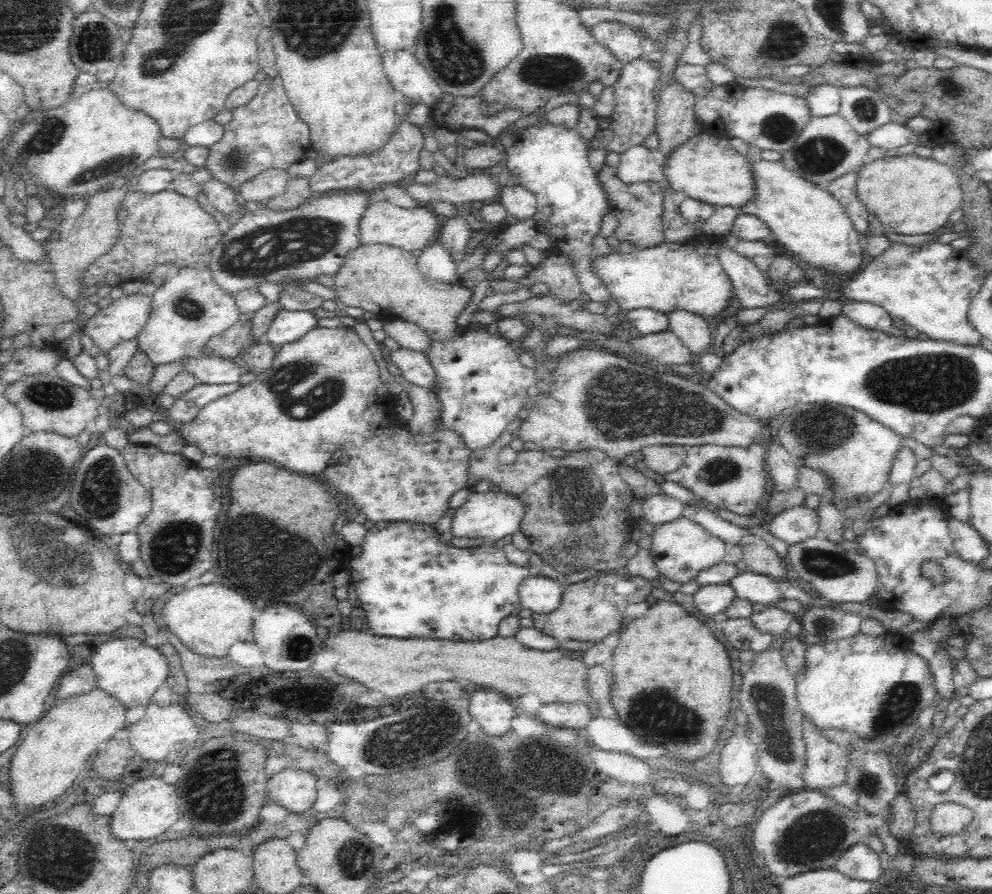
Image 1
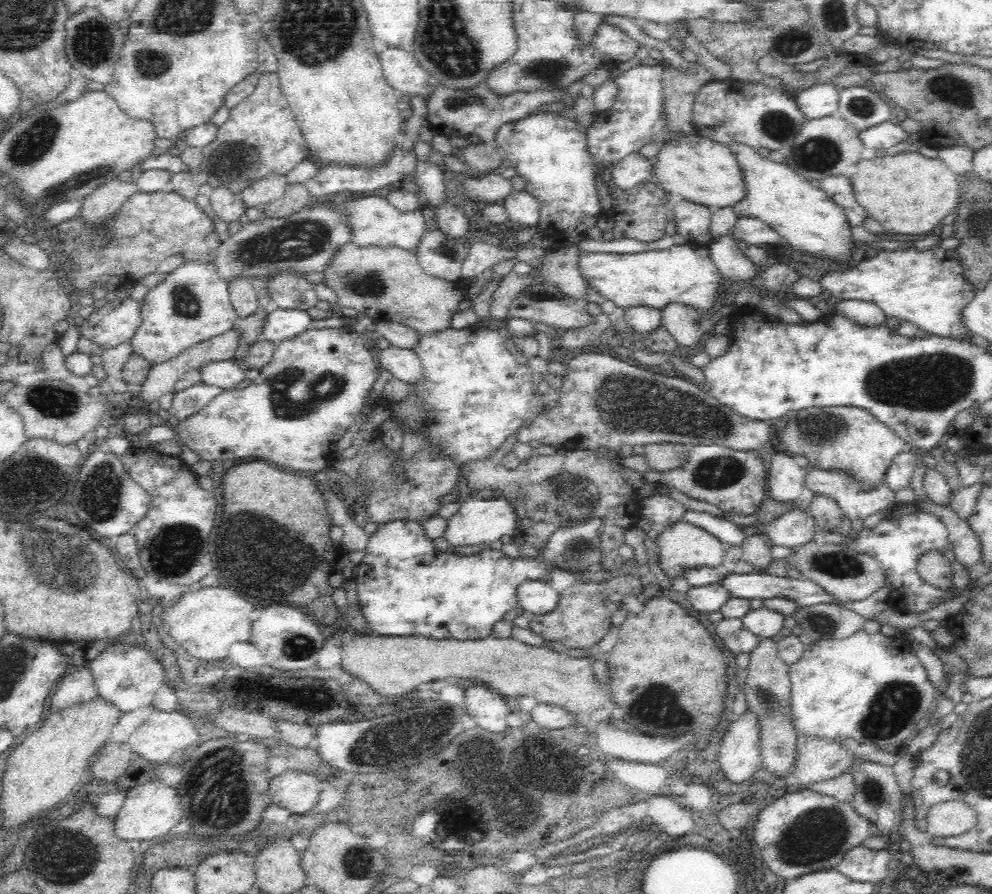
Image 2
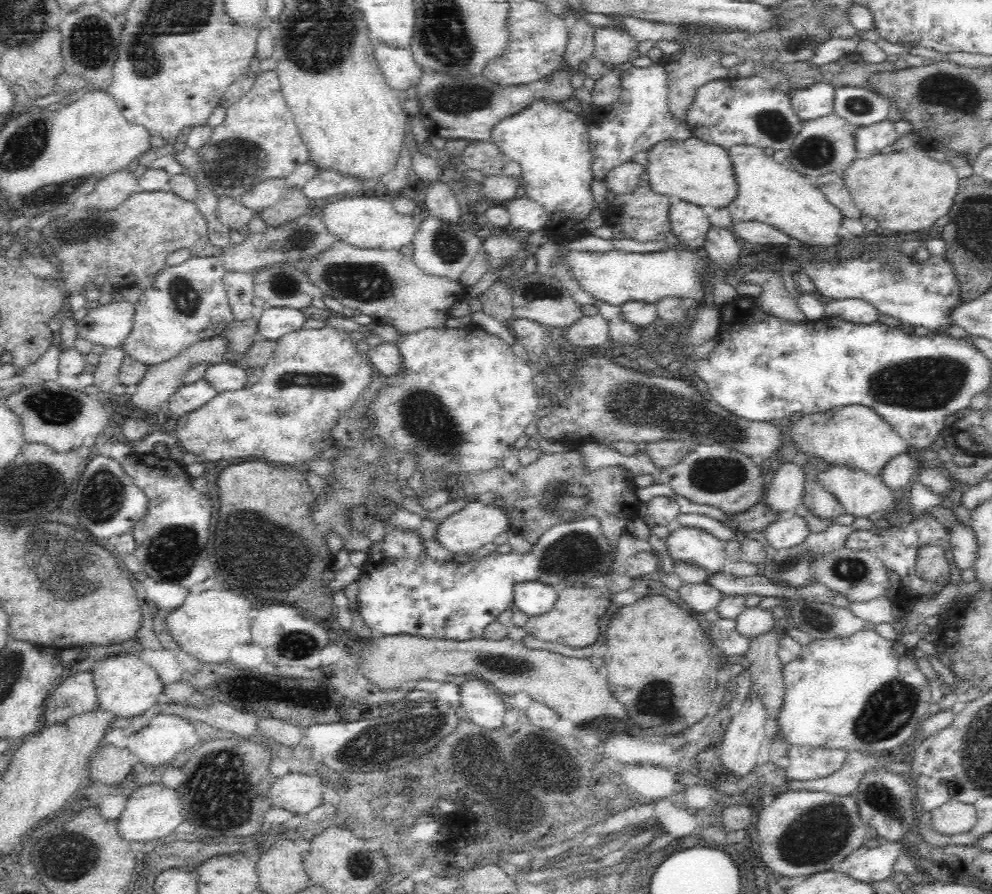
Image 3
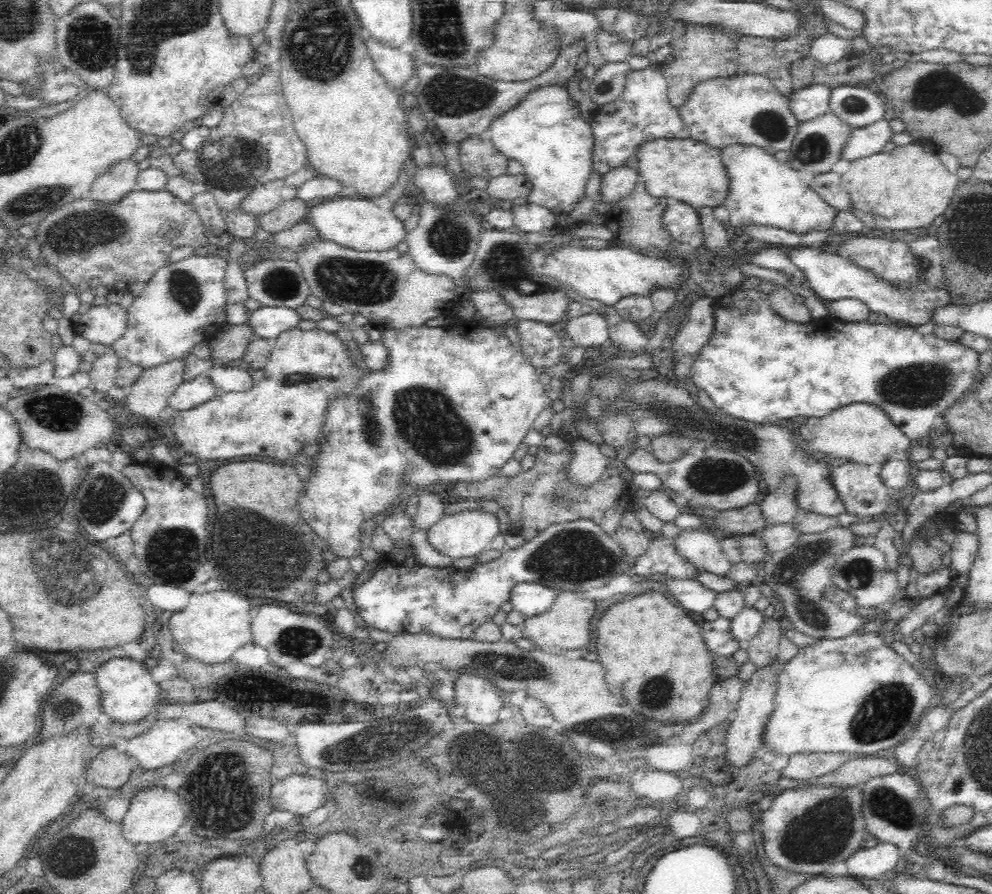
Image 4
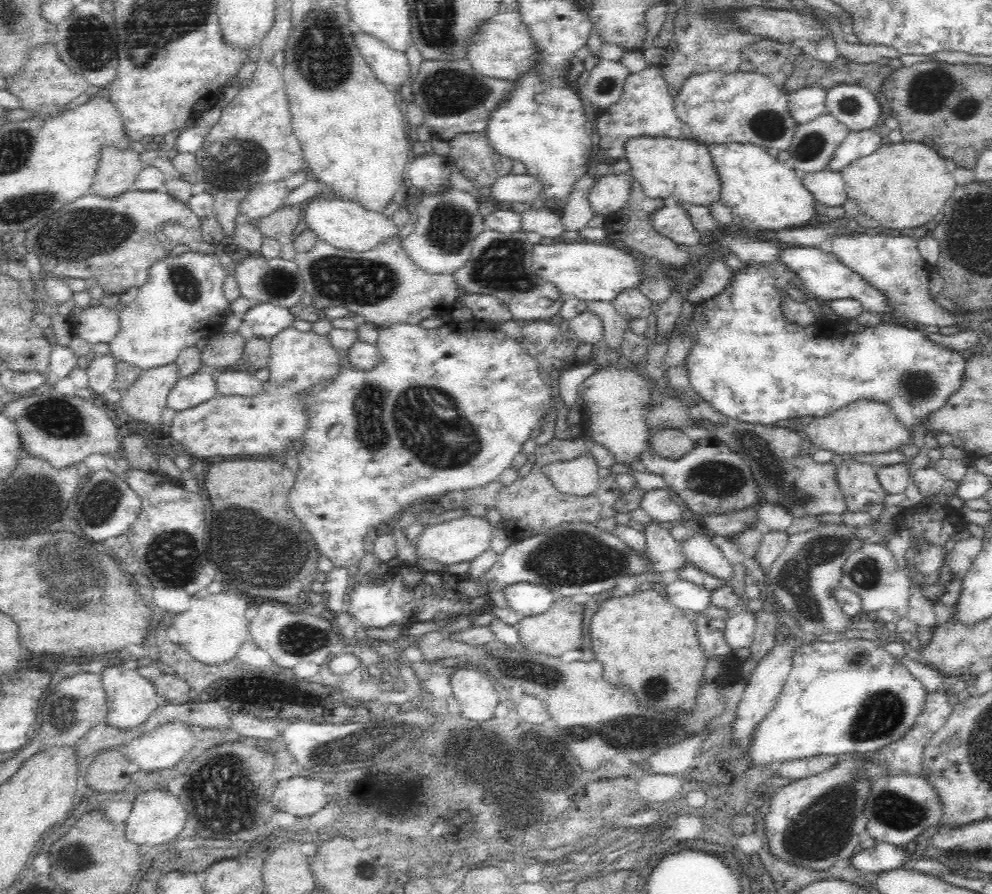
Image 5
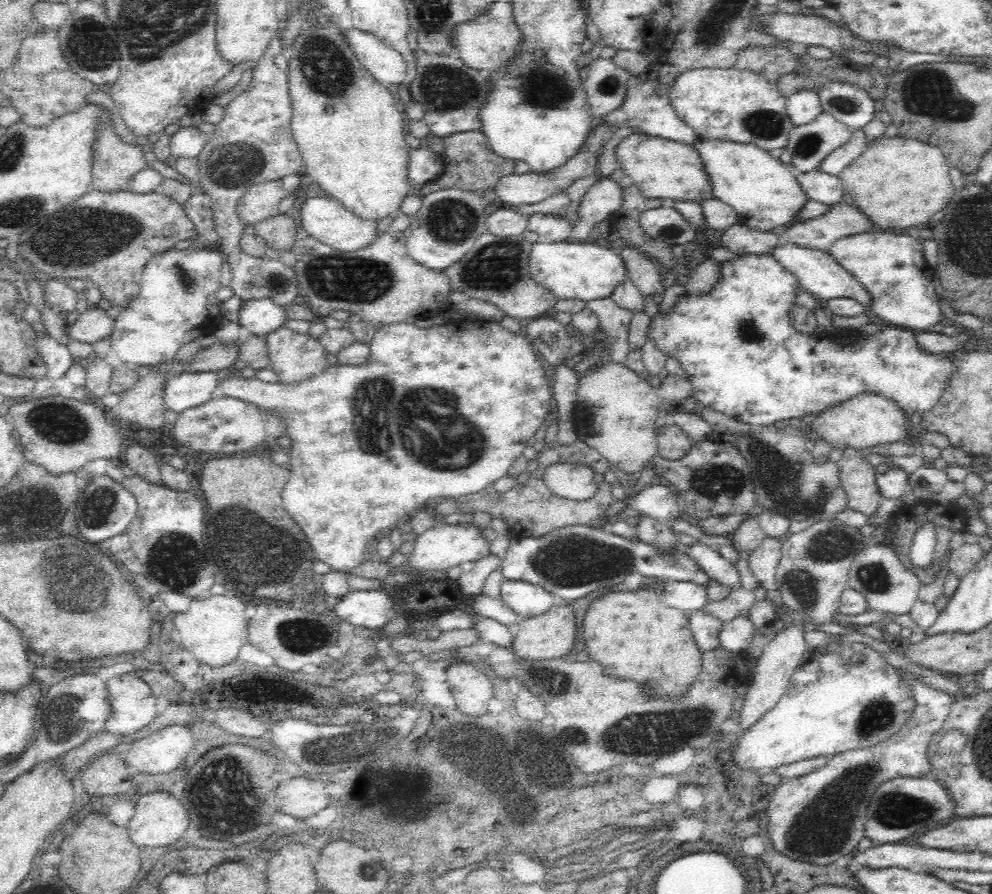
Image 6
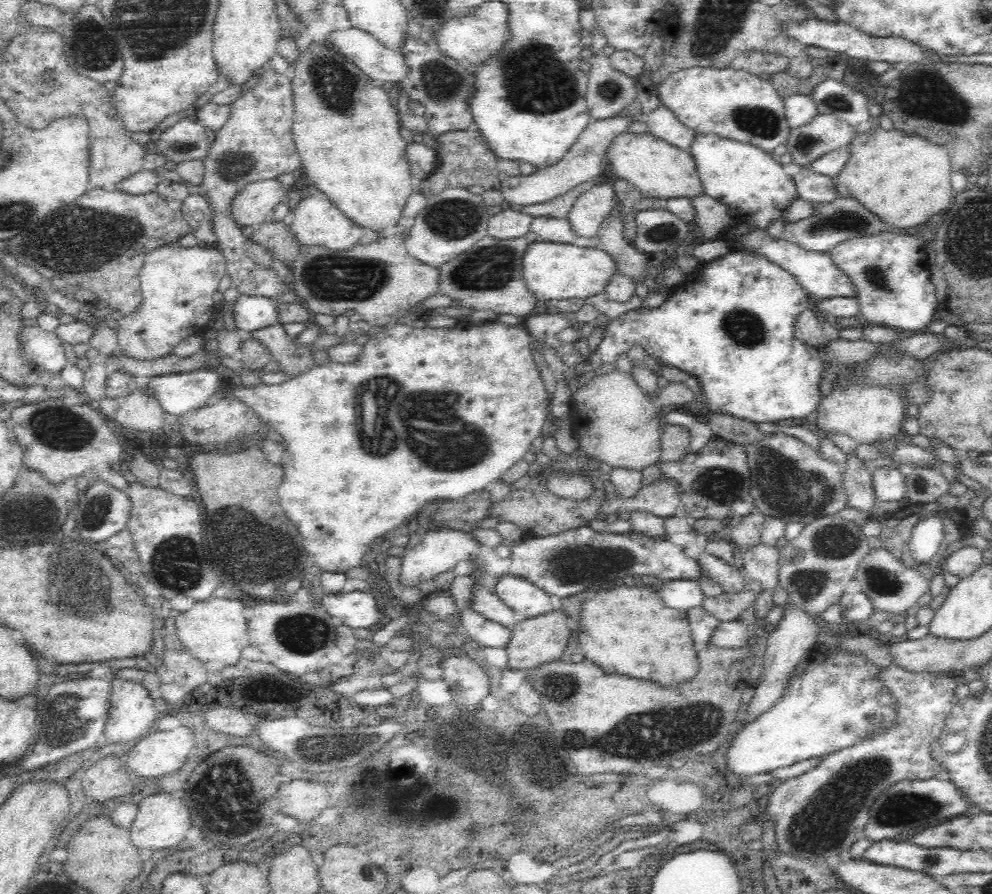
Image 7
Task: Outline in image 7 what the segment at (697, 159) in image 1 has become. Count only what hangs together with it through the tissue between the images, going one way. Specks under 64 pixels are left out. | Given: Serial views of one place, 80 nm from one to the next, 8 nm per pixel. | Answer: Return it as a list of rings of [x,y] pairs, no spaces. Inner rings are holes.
[[[628,131],[618,134],[612,141],[605,158],[610,159],[614,165],[614,173],[638,189],[645,197],[670,198],[696,198],[706,195],[702,179],[698,174],[696,159],[690,150],[678,147],[674,143],[666,142],[651,134],[630,133]]]

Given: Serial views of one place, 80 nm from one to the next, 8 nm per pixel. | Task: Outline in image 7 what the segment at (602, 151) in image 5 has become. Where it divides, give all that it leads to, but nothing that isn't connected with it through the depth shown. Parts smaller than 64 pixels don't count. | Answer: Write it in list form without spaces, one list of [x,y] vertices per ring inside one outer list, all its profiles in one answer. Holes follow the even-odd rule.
[[[650,71],[633,77],[635,97],[615,116],[632,123],[642,122],[646,124],[648,134],[689,150],[697,132],[682,124],[674,112],[664,106],[658,84],[651,79],[652,74]]]

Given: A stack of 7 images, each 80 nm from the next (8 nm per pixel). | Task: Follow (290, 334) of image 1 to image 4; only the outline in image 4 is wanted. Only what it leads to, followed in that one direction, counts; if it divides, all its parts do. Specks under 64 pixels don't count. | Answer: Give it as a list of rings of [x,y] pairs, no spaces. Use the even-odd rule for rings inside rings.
[[[263,306],[254,310],[250,322],[256,337],[273,341],[279,334],[298,327],[301,321],[299,313],[294,308],[284,306]]]

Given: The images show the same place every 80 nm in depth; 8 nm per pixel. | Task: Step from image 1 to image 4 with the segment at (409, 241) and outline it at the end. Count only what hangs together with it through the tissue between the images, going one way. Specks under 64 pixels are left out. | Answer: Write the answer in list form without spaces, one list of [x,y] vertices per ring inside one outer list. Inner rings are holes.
[[[356,196],[336,200],[332,198],[322,204],[320,201],[314,202],[308,211],[308,218],[314,221],[325,241],[330,240],[354,250],[393,250],[400,242],[406,242],[408,236],[404,221],[398,220],[392,209],[380,208],[376,204],[376,198]]]

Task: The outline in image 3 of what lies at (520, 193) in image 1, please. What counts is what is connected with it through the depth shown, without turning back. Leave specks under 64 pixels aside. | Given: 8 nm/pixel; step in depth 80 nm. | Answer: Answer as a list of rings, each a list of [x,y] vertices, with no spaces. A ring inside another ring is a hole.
[[[516,195],[503,202],[503,205],[509,212],[509,222],[514,228],[534,232],[542,229],[547,222],[544,207],[526,195]]]

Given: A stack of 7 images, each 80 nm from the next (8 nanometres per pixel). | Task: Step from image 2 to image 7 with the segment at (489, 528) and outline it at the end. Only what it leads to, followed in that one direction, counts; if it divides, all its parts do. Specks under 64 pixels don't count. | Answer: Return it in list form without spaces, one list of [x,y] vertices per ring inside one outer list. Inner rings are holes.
[[[443,524],[443,528],[426,532],[423,537],[420,537],[419,542],[412,549],[407,550],[403,554],[398,582],[405,586],[418,586],[424,580],[433,579],[439,573],[454,569],[454,566],[460,560],[477,562],[482,545],[467,529],[450,530],[450,528]]]

